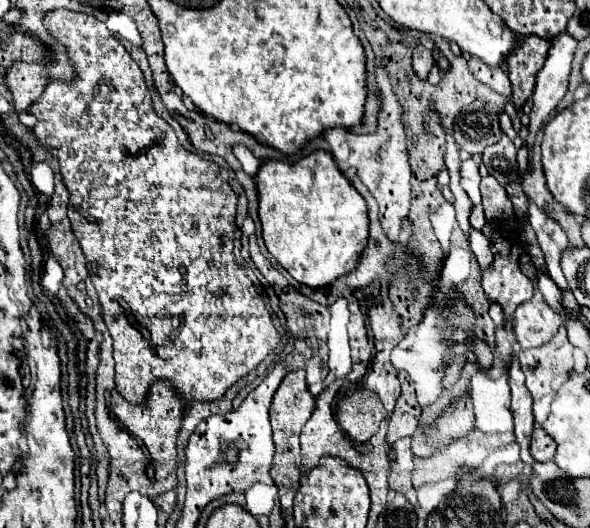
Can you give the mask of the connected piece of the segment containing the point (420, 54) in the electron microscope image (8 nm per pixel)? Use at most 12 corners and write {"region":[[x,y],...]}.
{"region":[[423,45],[413,51],[413,71],[427,79],[435,59]]}

